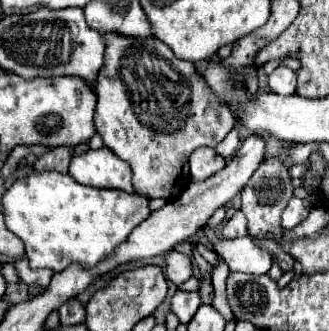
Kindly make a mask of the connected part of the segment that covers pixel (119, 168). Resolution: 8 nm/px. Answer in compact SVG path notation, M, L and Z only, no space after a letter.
M106 146L100 150L88 150L84 154L74 154L70 160L68 174L84 184L94 188L120 188L124 192L134 192L130 184L132 170Z

